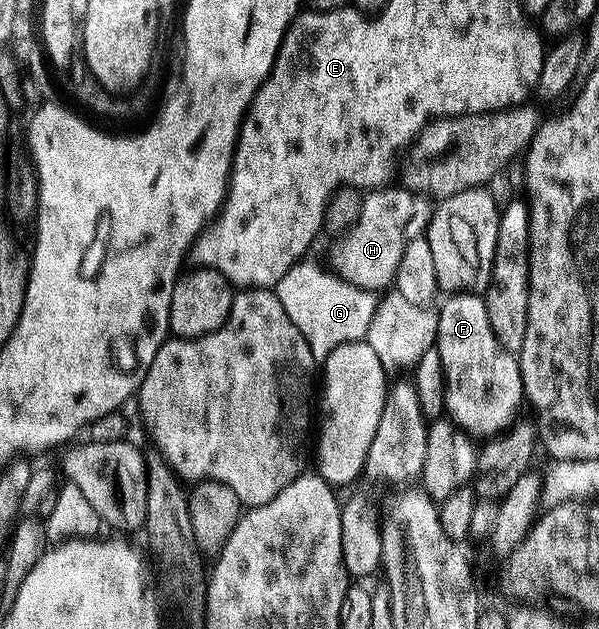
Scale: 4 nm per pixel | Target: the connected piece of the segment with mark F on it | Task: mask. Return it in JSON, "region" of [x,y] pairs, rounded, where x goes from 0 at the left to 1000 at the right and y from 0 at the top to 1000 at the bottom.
{"region":[[[790,463],[761,464],[743,472],[738,490],[730,491],[731,533],[728,552],[733,556],[738,577],[740,620],[743,623],[741,655],[773,687],[786,695],[818,696],[836,690],[860,672],[866,660],[865,647],[873,647],[875,625],[871,622],[871,590],[865,580],[860,561],[833,547],[828,531],[818,517],[811,498],[811,480],[803,469]]]}

